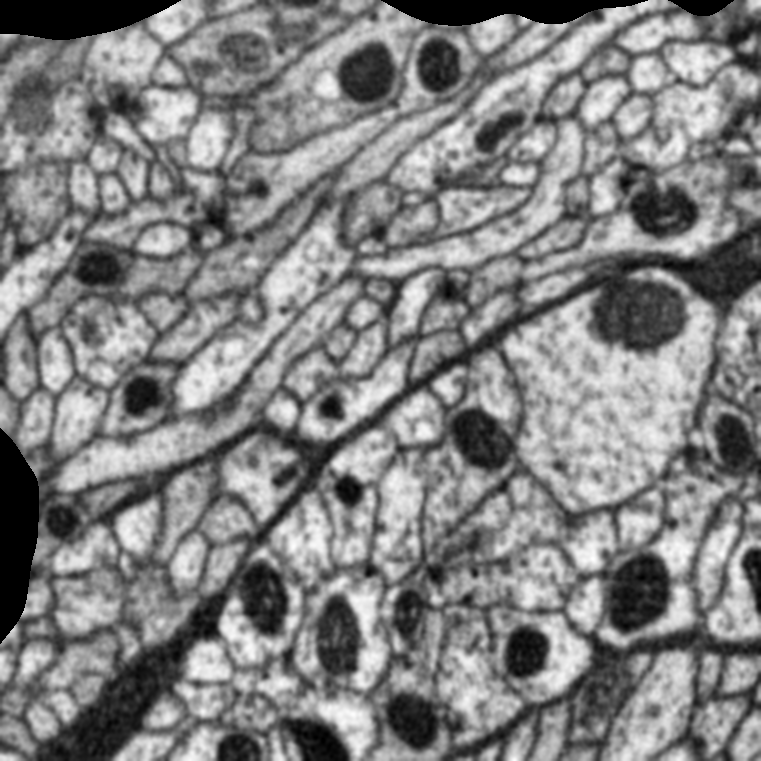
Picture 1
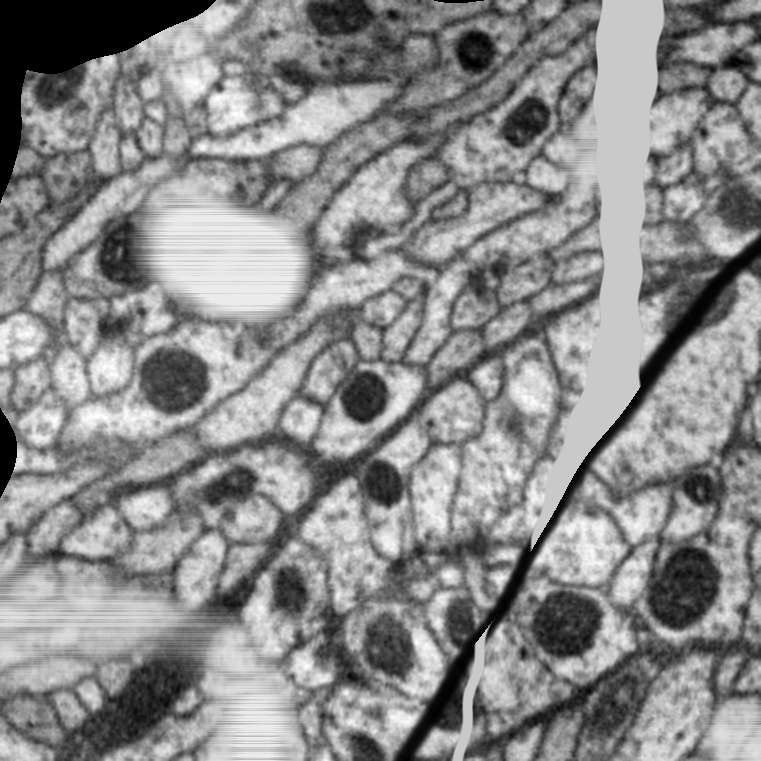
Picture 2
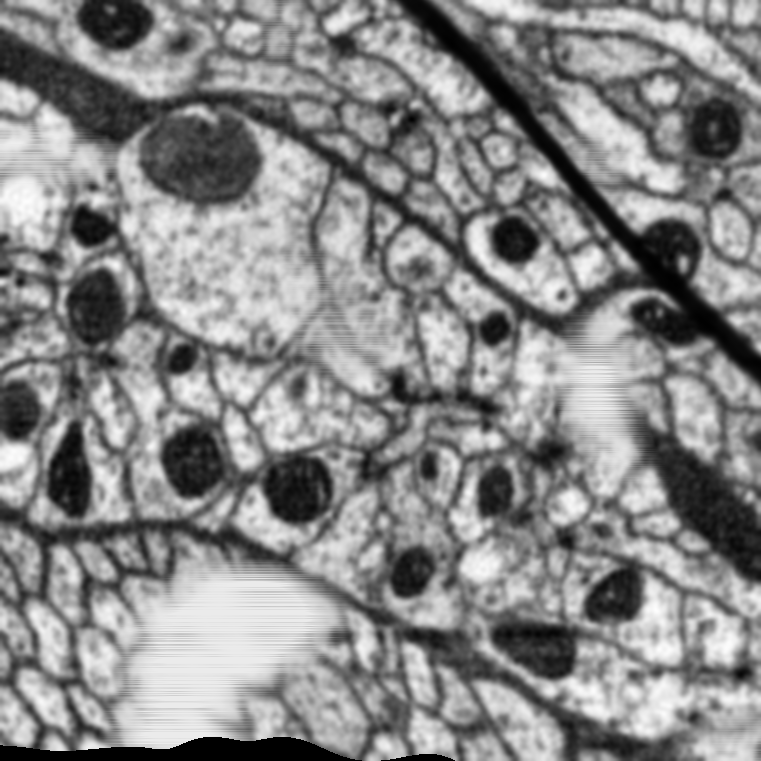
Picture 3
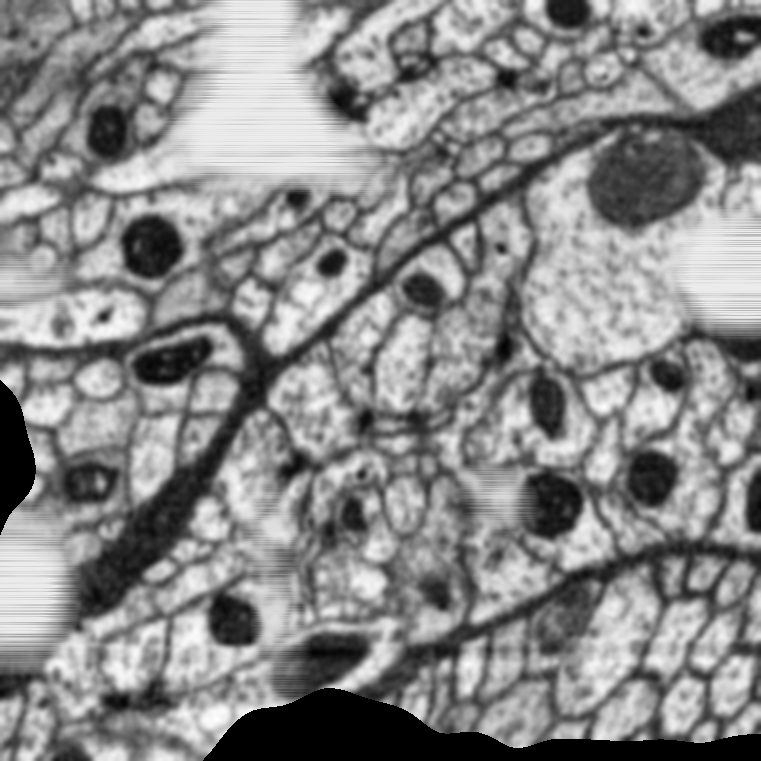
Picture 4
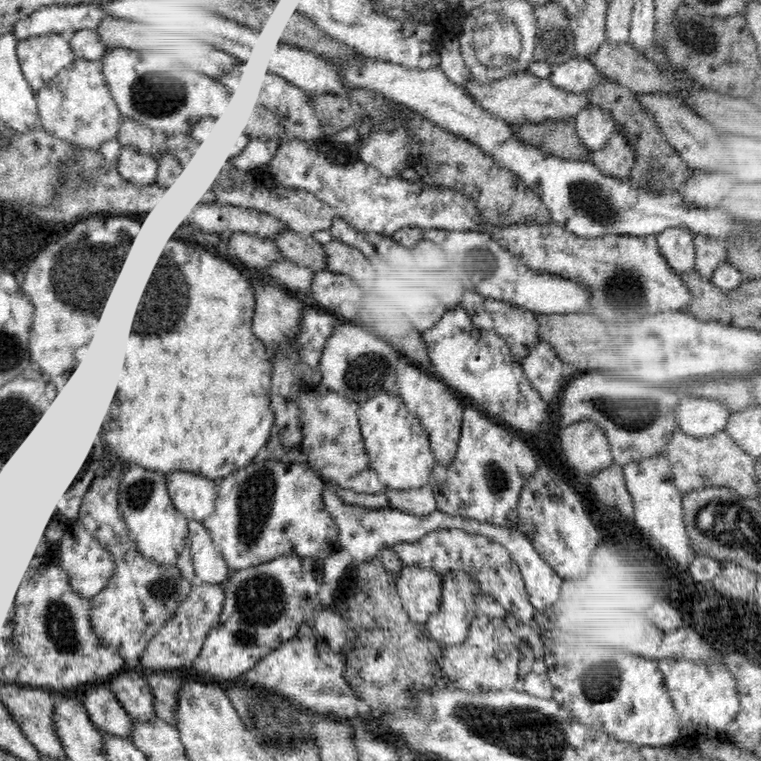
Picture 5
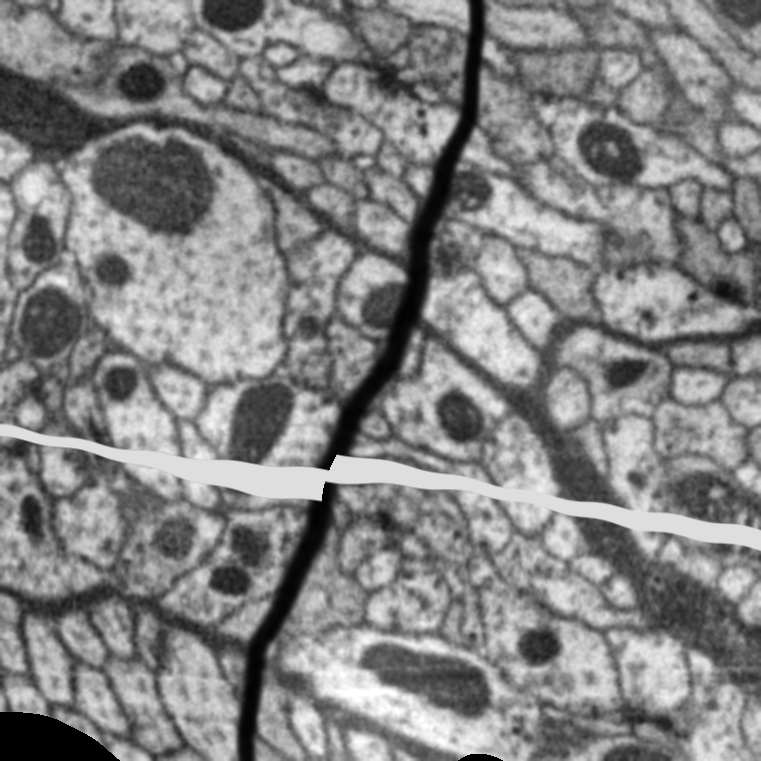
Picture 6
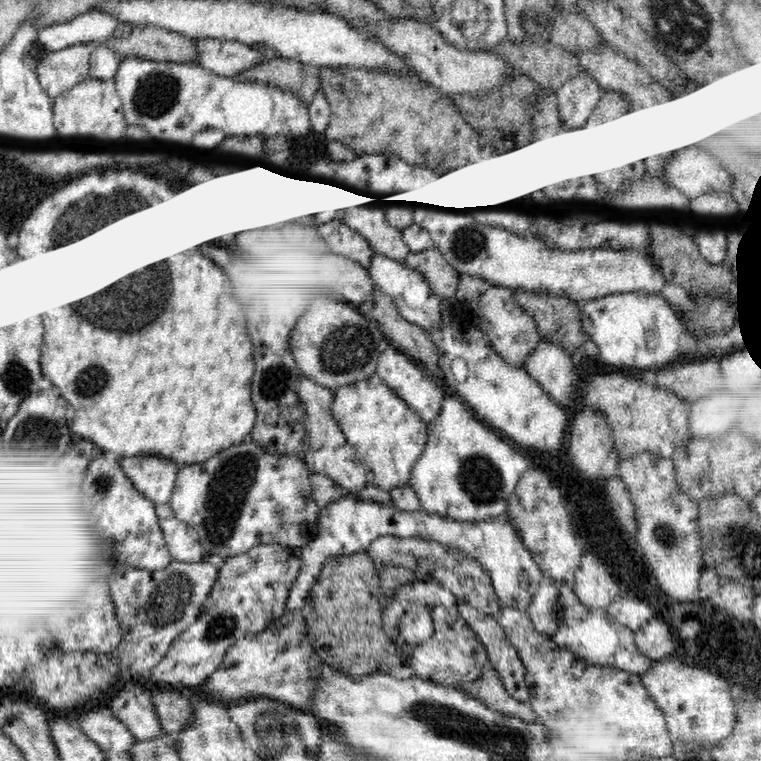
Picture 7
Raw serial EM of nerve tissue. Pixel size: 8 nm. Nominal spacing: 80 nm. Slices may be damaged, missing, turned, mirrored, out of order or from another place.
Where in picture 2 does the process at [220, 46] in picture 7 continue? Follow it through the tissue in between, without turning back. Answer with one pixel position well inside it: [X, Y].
[579, 88]

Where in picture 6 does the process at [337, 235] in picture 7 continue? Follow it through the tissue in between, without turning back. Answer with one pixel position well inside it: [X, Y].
[397, 194]

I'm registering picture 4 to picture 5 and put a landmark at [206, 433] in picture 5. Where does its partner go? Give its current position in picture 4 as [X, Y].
[592, 327]

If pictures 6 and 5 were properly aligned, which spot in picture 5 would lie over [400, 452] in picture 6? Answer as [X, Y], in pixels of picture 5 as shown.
[450, 528]

